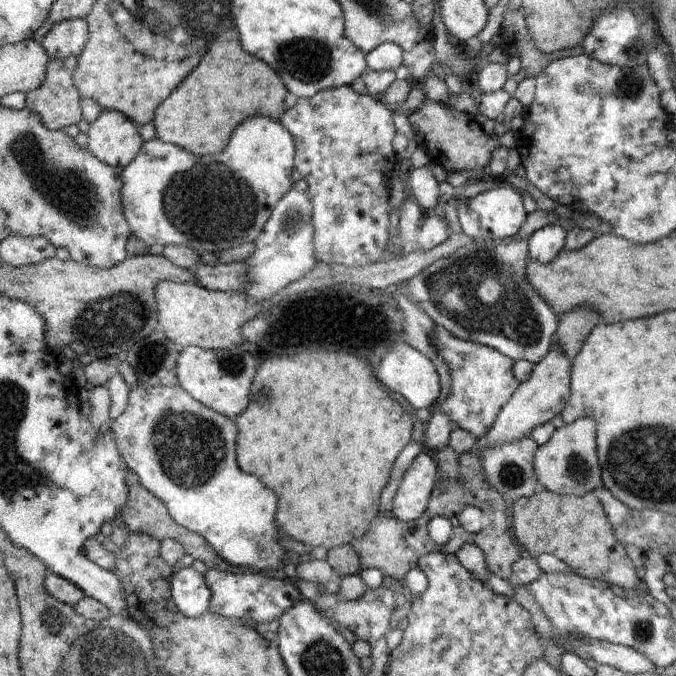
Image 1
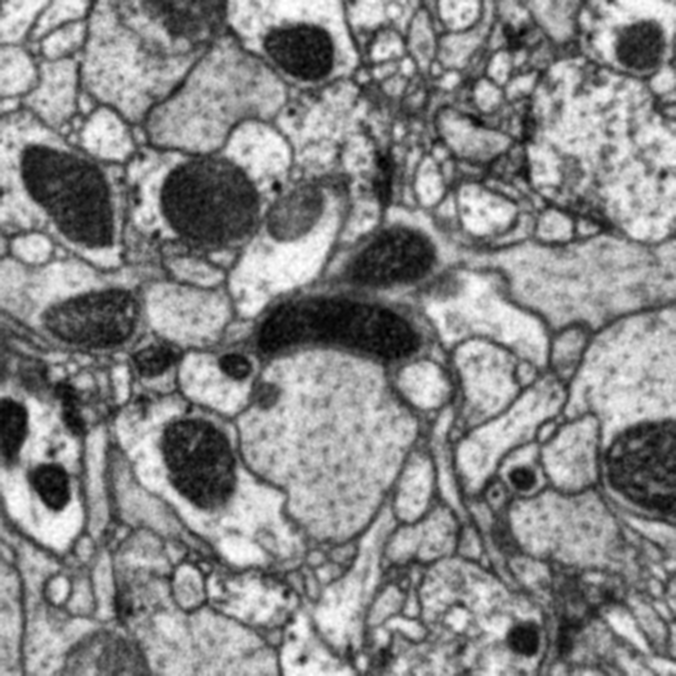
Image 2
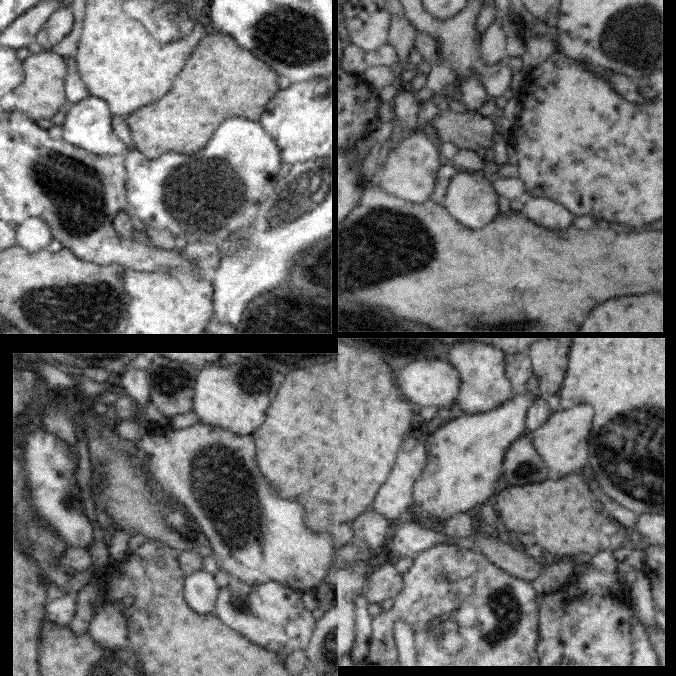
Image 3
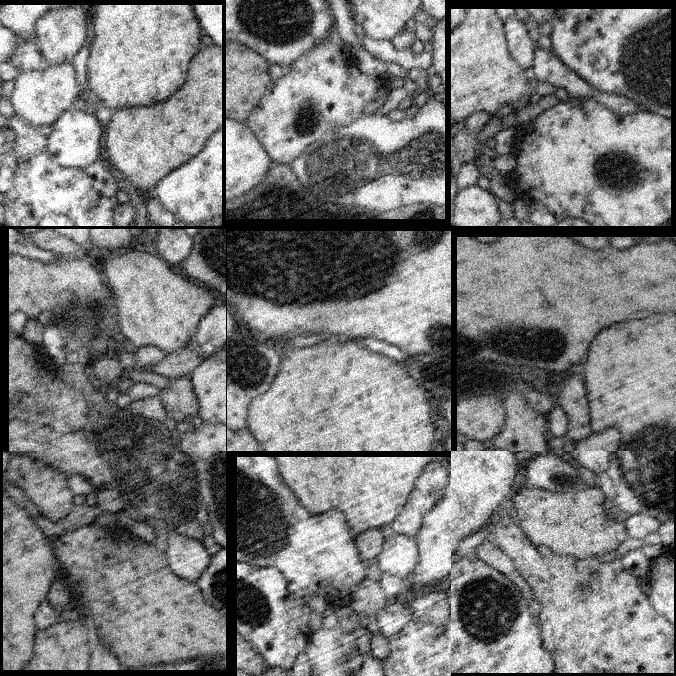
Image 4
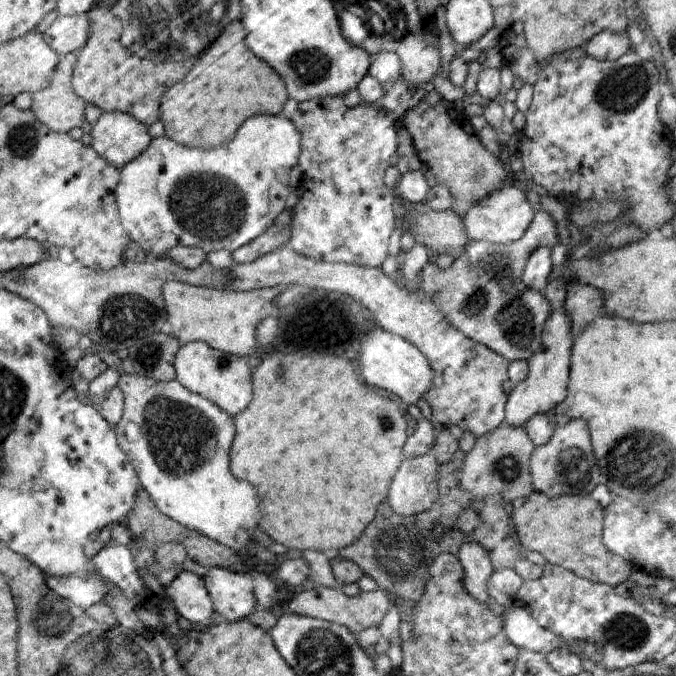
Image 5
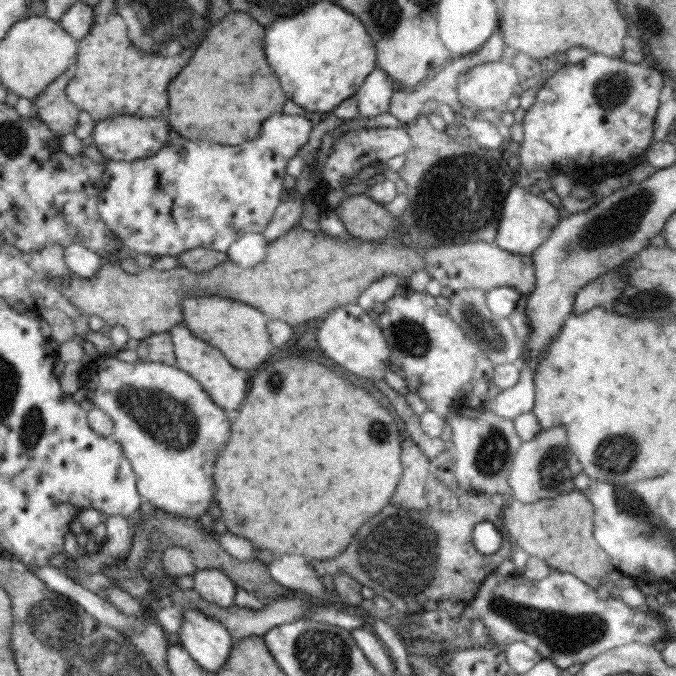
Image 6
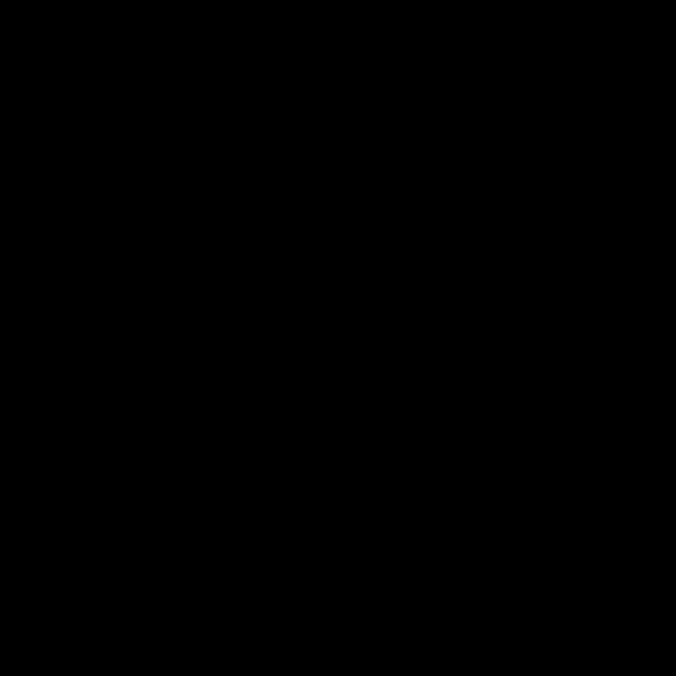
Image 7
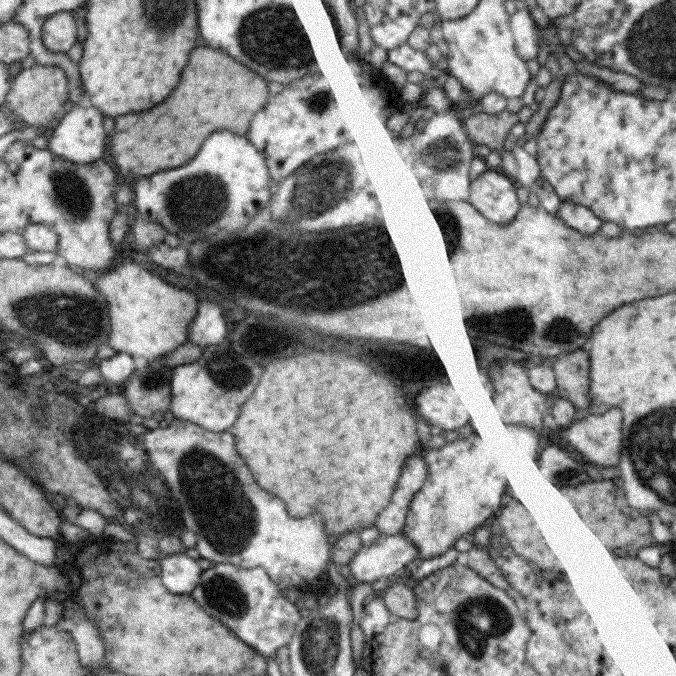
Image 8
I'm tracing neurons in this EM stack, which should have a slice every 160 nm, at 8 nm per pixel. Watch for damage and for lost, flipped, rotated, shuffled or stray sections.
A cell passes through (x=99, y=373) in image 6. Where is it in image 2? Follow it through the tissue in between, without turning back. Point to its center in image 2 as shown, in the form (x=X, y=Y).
(x=187, y=455)

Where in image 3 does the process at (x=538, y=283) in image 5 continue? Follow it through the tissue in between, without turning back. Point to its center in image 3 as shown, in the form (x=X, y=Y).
(x=546, y=213)

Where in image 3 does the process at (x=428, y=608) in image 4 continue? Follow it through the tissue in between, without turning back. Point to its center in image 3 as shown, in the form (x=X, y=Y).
(x=385, y=584)

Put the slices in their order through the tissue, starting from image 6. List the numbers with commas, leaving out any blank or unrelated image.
6, 5, 1, 2, 3, 8, 4

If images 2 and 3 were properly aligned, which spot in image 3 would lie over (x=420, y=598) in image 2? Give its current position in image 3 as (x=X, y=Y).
(x=408, y=588)

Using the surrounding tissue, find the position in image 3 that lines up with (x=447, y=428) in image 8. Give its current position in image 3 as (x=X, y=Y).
(x=444, y=413)

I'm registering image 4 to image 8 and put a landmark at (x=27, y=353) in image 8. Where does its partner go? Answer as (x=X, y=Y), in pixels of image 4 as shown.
(x=50, y=349)

